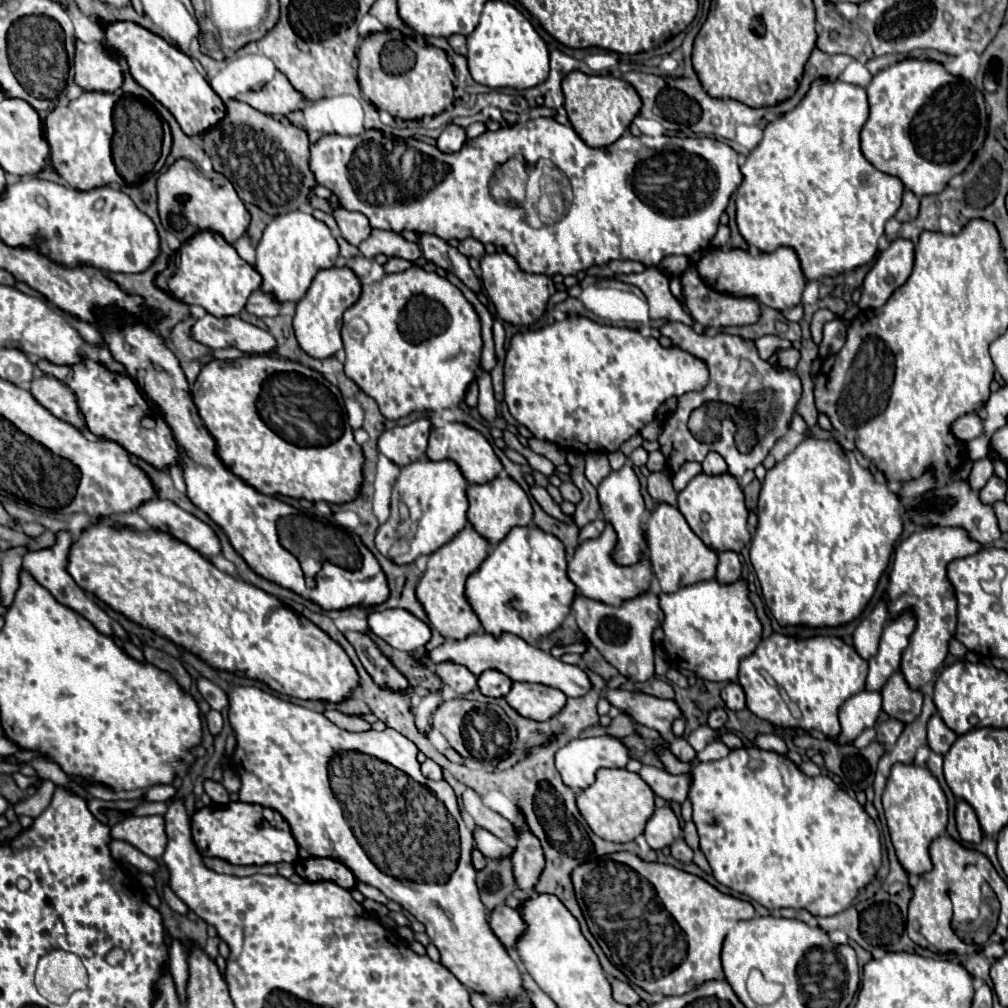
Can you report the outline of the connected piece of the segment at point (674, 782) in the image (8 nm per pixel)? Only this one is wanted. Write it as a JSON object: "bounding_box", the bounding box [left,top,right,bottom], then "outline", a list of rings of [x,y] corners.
{"bounding_box":[639,766,691,802],"outline":[[[643,766],[639,776],[651,786],[651,790],[661,796],[663,800],[669,802],[683,802],[687,798],[689,792],[689,784],[691,778],[687,774],[683,776],[673,776],[669,772],[665,772],[663,768],[655,768],[655,766]]]}

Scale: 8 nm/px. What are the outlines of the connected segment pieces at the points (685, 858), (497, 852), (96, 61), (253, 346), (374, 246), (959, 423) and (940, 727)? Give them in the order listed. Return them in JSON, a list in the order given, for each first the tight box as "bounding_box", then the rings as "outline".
[{"bounding_box":[671,838,693,864],"outline":[[[679,838],[671,846],[671,856],[683,864],[689,864],[693,860],[693,850],[683,842],[683,838]]]},{"bounding_box":[473,828,513,858],"outline":[[[473,828],[473,840],[475,846],[481,850],[481,854],[487,858],[501,858],[513,852],[513,848],[509,848],[505,842],[501,842],[497,836],[493,836],[483,828]]]},{"bounding_box":[75,42,123,92],"outline":[[[75,42],[75,84],[83,90],[115,92],[123,84],[117,58],[99,42]]]},{"bounding_box":[191,314,277,354],"outline":[[[205,314],[191,326],[191,338],[209,346],[209,348],[239,348],[241,352],[253,352],[253,354],[267,354],[275,350],[277,342],[267,332],[261,330],[239,316],[225,316],[215,318],[211,314]]]},{"bounding_box":[357,230,421,262],"outline":[[[373,230],[371,236],[363,240],[357,248],[359,248],[361,256],[365,256],[365,258],[373,258],[377,254],[385,254],[385,256],[399,256],[399,258],[415,262],[421,256],[419,244],[407,242],[399,234],[385,232],[385,230]]]},{"bounding_box":[953,414,983,442],"outline":[[[965,414],[959,420],[955,420],[953,434],[959,440],[969,442],[969,440],[973,440],[973,438],[977,438],[977,436],[983,434],[983,420],[979,418],[979,414]]]},{"bounding_box":[927,714,957,754],"outline":[[[933,714],[927,724],[927,742],[929,748],[937,754],[945,754],[951,744],[957,740],[957,734],[947,728],[947,724],[941,720],[939,714]]]}]

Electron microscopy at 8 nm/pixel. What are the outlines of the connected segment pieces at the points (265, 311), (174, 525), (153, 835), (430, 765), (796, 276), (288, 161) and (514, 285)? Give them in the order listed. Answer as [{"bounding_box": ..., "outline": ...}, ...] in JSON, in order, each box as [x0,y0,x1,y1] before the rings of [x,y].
[{"bounding_box":[245,290,281,318],"outline":[[[261,290],[253,292],[253,294],[249,296],[247,304],[245,304],[245,310],[247,310],[249,314],[259,316],[259,318],[265,318],[265,316],[277,316],[277,314],[279,314],[279,308],[281,308],[281,304],[275,302],[273,296],[269,296],[269,294],[261,292]]]},{"bounding_box":[137,498,221,558],"outline":[[[153,498],[139,506],[137,512],[147,520],[151,528],[173,534],[175,538],[187,542],[191,548],[199,550],[203,556],[211,558],[221,554],[221,542],[217,540],[213,528],[197,520],[197,516],[181,510],[177,504]]]},{"bounding_box":[111,816,167,858],"outline":[[[129,816],[125,820],[111,826],[111,838],[125,840],[151,858],[161,858],[167,844],[163,816]]]},{"bounding_box":[421,760,443,780],"outline":[[[425,760],[421,764],[421,772],[425,778],[431,778],[431,780],[443,780],[443,774],[441,774],[441,766],[435,764],[433,760]]]},{"bounding_box":[695,248,805,310],"outline":[[[777,248],[771,254],[757,256],[751,256],[745,250],[715,250],[701,258],[695,266],[701,278],[715,290],[735,296],[755,296],[761,304],[775,310],[787,310],[797,306],[805,288],[805,276],[801,272],[799,258],[791,248]]]},{"bounding_box":[199,100,315,216],"outline":[[[227,100],[225,116],[221,124],[215,124],[213,128],[209,128],[209,132],[203,132],[199,138],[203,142],[205,154],[213,162],[213,170],[223,174],[235,186],[239,198],[245,204],[255,204],[271,216],[281,216],[293,210],[301,210],[307,204],[305,198],[311,186],[315,186],[315,178],[309,170],[309,138],[301,128],[283,126],[279,120],[265,116],[263,112],[257,112],[245,102]]]},{"bounding_box":[481,252,555,326],"outline":[[[507,252],[491,254],[491,256],[485,254],[481,258],[481,280],[483,280],[483,286],[495,306],[499,318],[513,326],[529,326],[529,324],[537,322],[545,312],[549,296],[555,294],[555,284],[549,276],[525,274]]]}]

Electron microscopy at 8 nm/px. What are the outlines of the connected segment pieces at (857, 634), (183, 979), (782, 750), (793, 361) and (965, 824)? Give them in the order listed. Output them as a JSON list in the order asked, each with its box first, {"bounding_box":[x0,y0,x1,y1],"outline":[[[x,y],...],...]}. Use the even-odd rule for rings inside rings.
[{"bounding_box":[853,602,887,660],"outline":[[[879,602],[875,610],[855,628],[853,632],[853,648],[859,652],[863,660],[869,660],[877,654],[881,632],[887,624],[887,606],[885,602]]]},{"bounding_box":[169,940,187,1004],"outline":[[[173,940],[171,950],[169,950],[169,970],[173,974],[175,986],[177,986],[177,994],[181,1004],[185,1004],[185,986],[187,986],[187,952],[183,948],[183,944],[179,940]]]},{"bounding_box":[755,734,787,754],"outline":[[[763,734],[763,736],[757,736],[755,744],[763,750],[773,750],[773,752],[779,752],[779,754],[787,754],[787,746],[783,742],[783,738],[775,736],[775,734]]]},{"bounding_box":[767,348,799,370],"outline":[[[777,348],[767,362],[777,370],[793,370],[799,362],[799,350],[795,350],[795,348],[787,348],[787,350]]]},{"bounding_box":[955,800,983,844],"outline":[[[965,800],[957,802],[955,818],[957,818],[957,830],[959,830],[961,840],[969,842],[969,844],[979,844],[983,838],[983,832],[981,832],[981,826],[979,826],[979,820],[977,820],[973,808]]]}]

